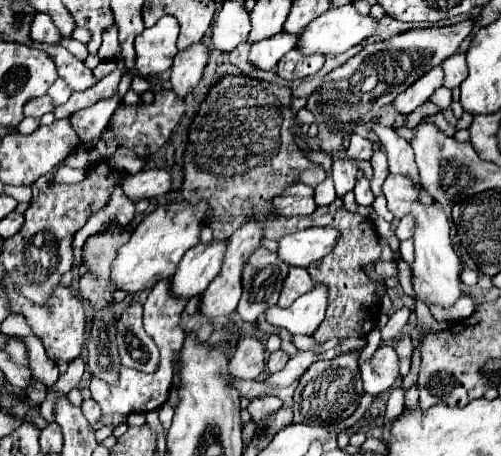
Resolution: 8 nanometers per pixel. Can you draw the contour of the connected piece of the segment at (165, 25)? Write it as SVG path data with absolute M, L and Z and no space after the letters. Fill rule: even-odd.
M163 16L155 26L145 28L135 38L135 72L141 76L159 76L167 72L177 54L179 22Z

